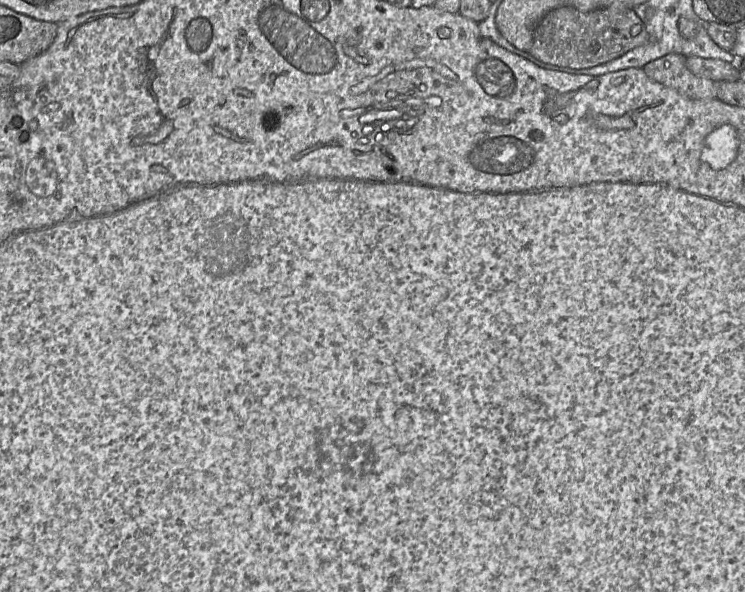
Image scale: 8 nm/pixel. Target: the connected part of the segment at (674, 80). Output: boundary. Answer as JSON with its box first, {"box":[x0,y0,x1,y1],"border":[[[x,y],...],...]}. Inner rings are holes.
{"box":[642,53,720,99],"border":[[[669,53],[647,63],[642,69],[650,79],[689,99],[717,98],[717,84],[720,82],[693,74],[686,66],[686,58],[678,53]]]}

